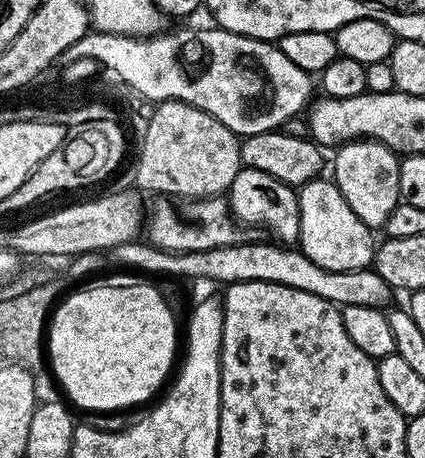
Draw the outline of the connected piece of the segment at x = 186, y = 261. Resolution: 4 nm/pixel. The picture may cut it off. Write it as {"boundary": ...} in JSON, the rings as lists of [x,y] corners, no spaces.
{"boundary":[[[133,240],[126,244],[118,244],[112,247],[110,258],[113,263],[120,266],[133,266],[136,270],[145,270],[148,274],[168,274],[164,276],[175,276],[180,278],[205,278],[208,282],[224,282],[231,284],[234,282],[269,282],[270,284],[286,284],[290,288],[302,288],[302,292],[314,292],[314,296],[322,296],[322,300],[330,300],[334,305],[341,308],[362,304],[362,308],[384,308],[389,305],[388,301],[394,297],[391,286],[378,276],[375,269],[351,270],[350,272],[334,272],[333,270],[323,270],[314,260],[310,260],[304,255],[304,251],[299,248],[287,248],[285,245],[277,244],[275,241],[251,242],[245,240],[237,242],[235,246],[219,246],[210,248],[202,252],[170,252],[153,246],[146,240]]]}

